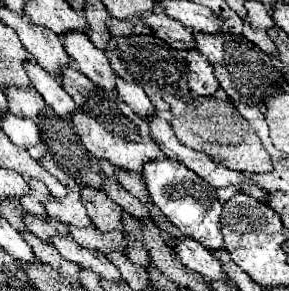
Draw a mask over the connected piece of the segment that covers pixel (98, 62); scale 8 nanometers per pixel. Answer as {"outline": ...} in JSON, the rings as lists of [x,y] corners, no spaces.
{"outline":[[[69,32],[63,36],[63,46],[67,48],[67,54],[79,64],[79,70],[99,84],[99,88],[107,88],[115,92],[115,78],[109,58],[103,50],[99,50],[83,32]]]}

